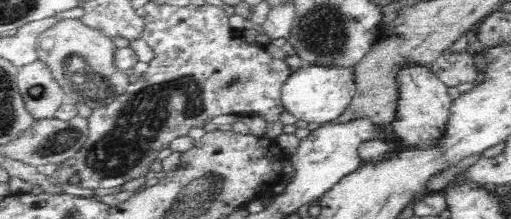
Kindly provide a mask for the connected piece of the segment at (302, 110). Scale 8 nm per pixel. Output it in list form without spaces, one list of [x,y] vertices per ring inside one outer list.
[[[303,65],[297,71],[291,72],[283,83],[281,101],[287,111],[301,121],[317,125],[336,121],[357,94],[354,76],[353,69],[348,67]]]

